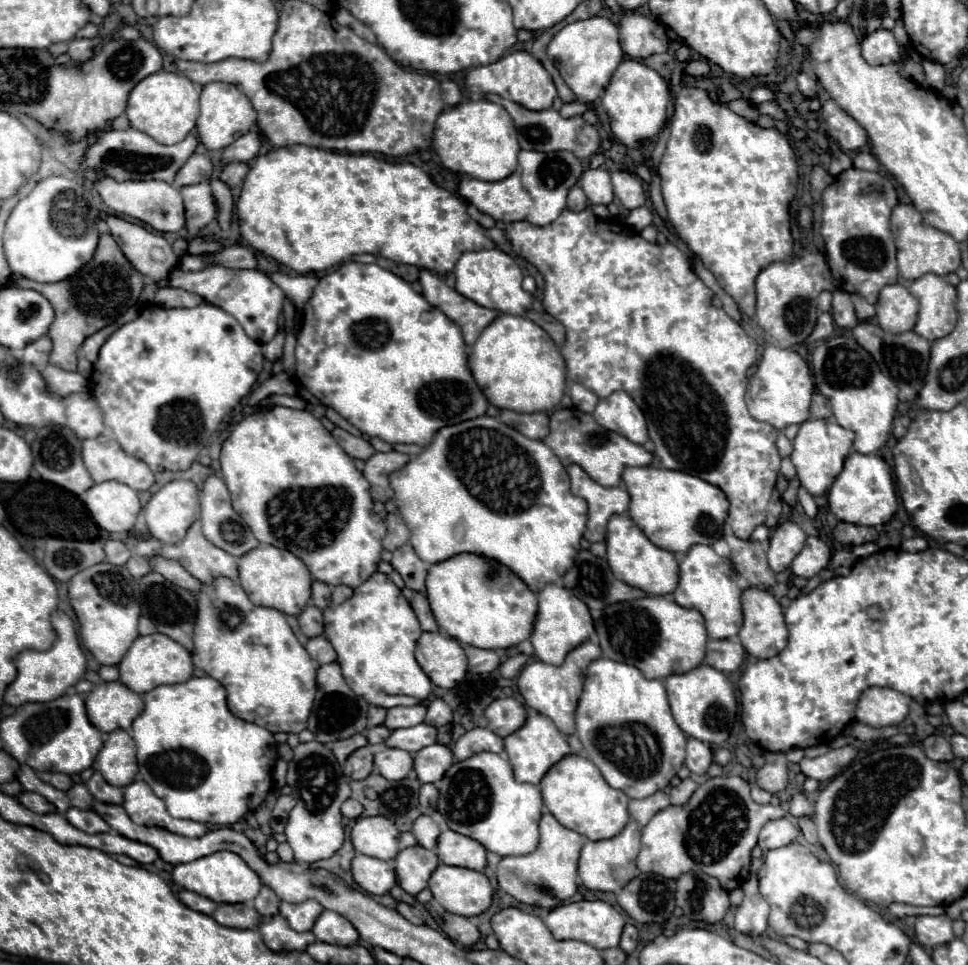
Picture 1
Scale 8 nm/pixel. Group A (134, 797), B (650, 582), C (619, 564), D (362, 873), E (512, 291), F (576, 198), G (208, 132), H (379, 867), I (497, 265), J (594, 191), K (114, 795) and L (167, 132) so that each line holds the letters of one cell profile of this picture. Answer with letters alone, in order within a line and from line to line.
A
B C
D H
E I
F
G
J
K
L

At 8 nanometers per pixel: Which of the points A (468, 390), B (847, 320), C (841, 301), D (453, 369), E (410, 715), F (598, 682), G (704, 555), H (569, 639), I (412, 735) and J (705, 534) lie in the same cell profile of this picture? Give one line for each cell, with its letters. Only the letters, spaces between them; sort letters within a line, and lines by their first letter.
A D
B C
E
F
G
H
I
J

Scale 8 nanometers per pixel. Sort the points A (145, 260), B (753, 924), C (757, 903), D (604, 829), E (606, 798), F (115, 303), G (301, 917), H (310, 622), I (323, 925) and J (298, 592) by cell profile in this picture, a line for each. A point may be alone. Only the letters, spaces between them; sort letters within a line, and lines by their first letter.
A
B C
D E
F
G
H
I
J

